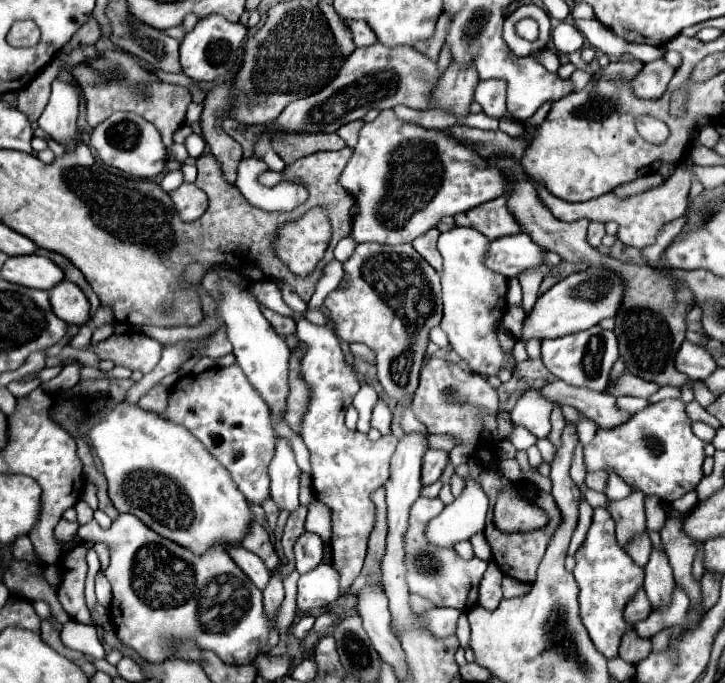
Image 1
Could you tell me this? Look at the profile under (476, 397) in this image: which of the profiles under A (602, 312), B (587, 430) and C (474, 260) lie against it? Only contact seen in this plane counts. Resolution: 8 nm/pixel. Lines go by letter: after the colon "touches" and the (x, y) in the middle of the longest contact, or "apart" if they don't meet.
A: apart
B: apart
C: touches (479, 374)

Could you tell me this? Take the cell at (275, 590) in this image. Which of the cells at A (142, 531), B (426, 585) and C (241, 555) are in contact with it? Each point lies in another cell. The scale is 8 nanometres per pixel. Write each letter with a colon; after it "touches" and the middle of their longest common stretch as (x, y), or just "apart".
A: touches (264, 607)
B: apart
C: touches (268, 582)

